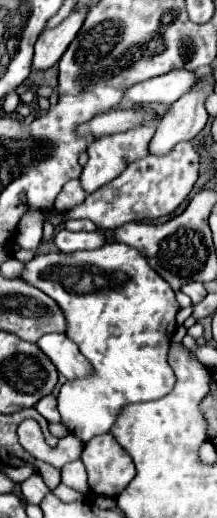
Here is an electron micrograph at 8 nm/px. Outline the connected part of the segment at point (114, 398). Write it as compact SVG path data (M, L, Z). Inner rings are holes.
M110 242L98 250L40 254L26 264L22 278L58 302L66 316L66 336L80 346L80 352L94 366L92 376L64 382L56 396L62 424L80 442L88 442L98 434L110 432L120 408L126 404L158 400L172 392L176 376L168 364L168 344L176 330L176 312L180 310L180 304L170 284L146 264L146 258L136 248L122 242Z

